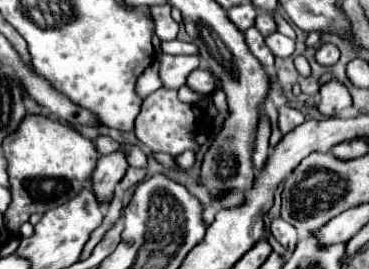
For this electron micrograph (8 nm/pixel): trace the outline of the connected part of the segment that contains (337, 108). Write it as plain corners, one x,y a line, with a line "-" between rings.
331,80
331,82
327,82
327,84
321,86
319,102
315,104
315,108
323,116
337,116
343,110
347,110
349,106
351,106
351,96
349,96
347,88
341,82

